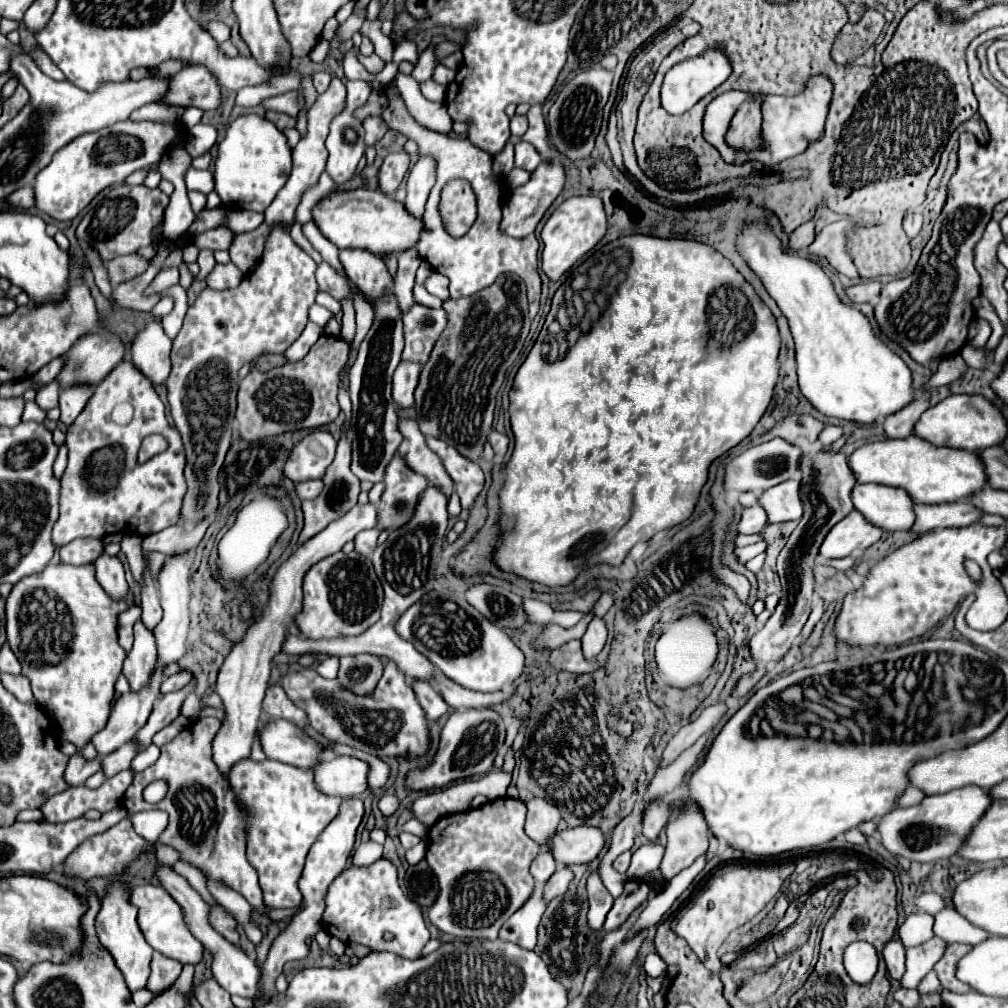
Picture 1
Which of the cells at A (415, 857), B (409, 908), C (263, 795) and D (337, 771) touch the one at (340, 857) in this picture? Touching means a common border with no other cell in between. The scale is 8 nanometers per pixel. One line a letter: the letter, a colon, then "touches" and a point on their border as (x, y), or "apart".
A: apart
B: touches (326, 893)
C: touches (307, 854)
D: touches (352, 797)

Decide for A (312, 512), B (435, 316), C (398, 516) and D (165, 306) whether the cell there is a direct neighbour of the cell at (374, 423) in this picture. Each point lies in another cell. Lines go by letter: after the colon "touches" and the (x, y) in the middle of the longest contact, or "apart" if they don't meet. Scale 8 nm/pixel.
A: touches (350, 458)
B: touches (403, 337)
C: touches (386, 466)
D: apart

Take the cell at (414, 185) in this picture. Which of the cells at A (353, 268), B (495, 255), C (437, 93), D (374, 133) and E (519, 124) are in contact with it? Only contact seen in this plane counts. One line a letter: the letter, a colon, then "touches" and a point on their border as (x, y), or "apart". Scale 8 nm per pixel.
A: apart
B: touches (434, 180)
C: apart
D: apart
E: apart

